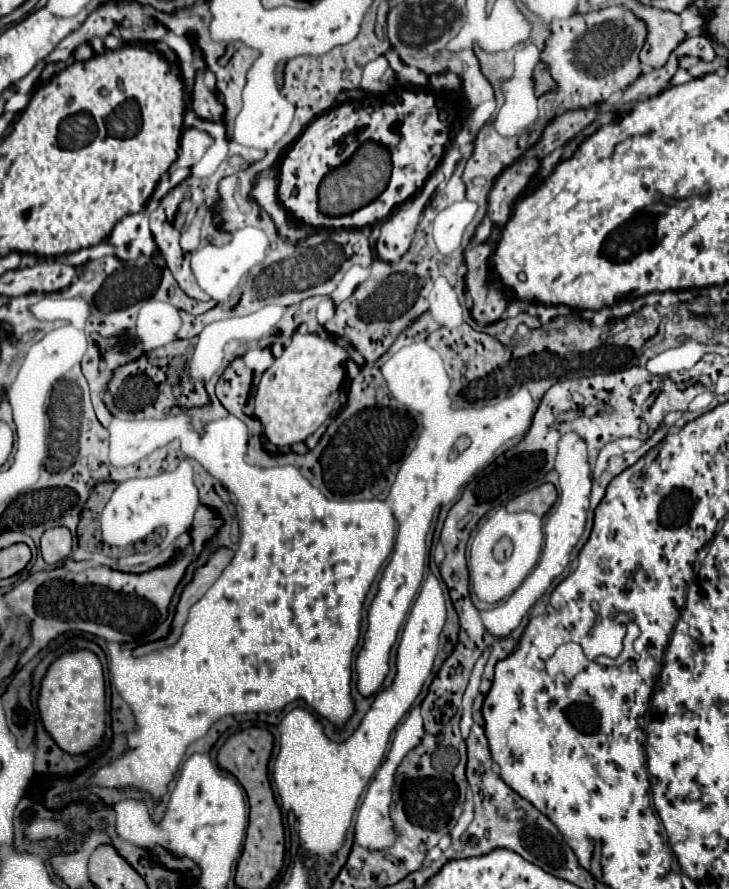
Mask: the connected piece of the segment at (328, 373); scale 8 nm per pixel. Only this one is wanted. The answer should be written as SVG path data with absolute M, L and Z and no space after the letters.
M300 332L292 336L292 344L264 372L254 396L254 416L262 422L264 434L274 446L304 442L332 416L330 408L342 394L346 362L348 350L330 338Z

